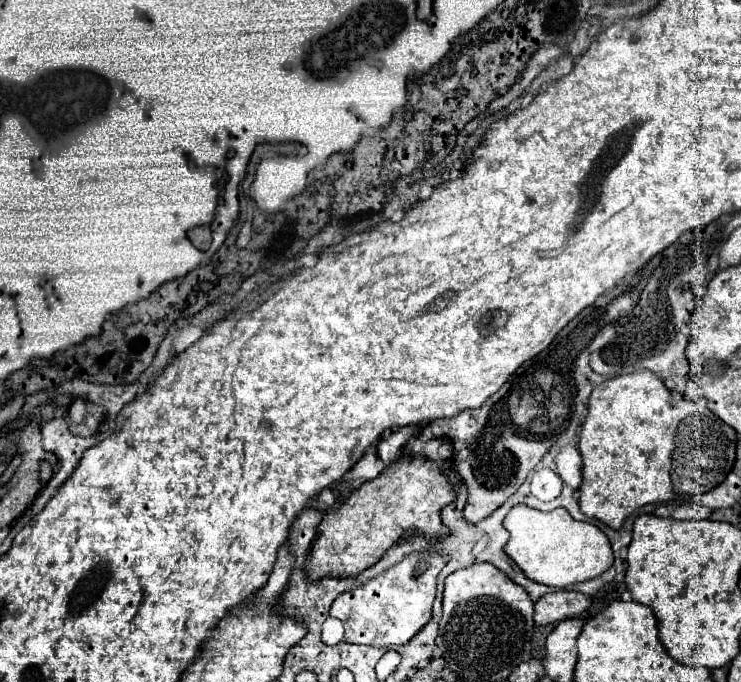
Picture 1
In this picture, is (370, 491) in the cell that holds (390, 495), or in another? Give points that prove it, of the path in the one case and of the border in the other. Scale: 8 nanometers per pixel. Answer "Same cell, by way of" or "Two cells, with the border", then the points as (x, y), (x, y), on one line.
Same cell, by way of (380, 498)

